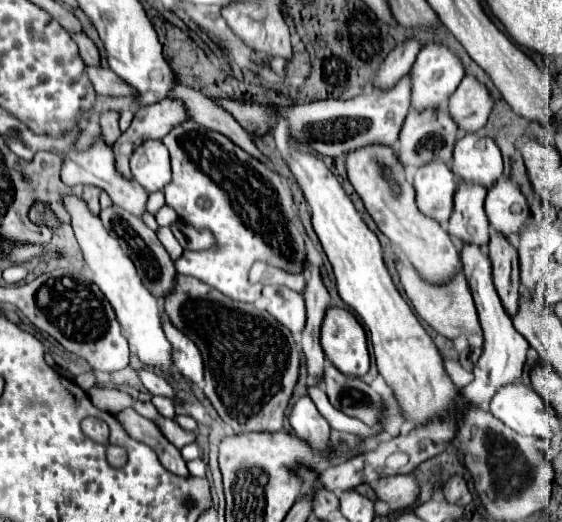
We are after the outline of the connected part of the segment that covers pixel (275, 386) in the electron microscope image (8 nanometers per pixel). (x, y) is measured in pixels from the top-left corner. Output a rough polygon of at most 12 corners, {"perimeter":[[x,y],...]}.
{"perimeter":[[178,276],[166,316],[234,432],[276,432],[300,352],[266,310]]}

